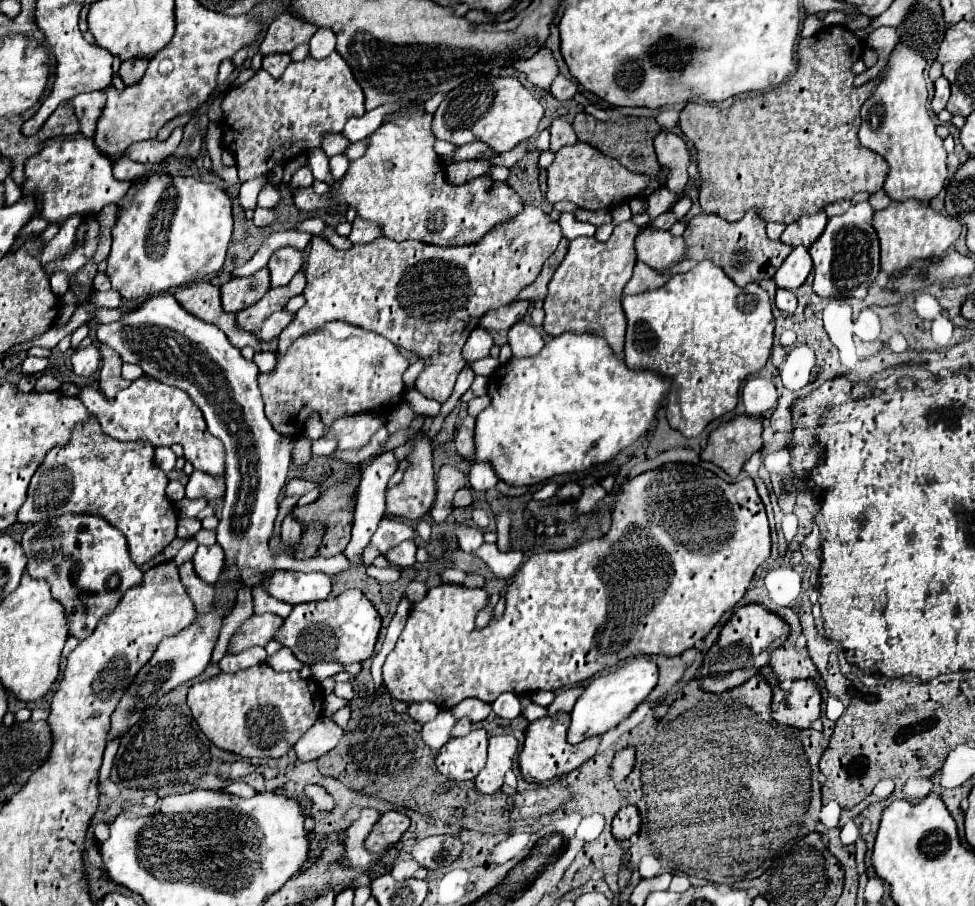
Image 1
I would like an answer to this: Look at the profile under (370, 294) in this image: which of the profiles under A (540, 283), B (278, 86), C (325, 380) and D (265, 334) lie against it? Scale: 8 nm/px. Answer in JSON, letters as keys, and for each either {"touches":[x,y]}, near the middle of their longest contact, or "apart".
{"A":{"touches":[541,270]},"B":"apart","C":{"touches":[346,322]},"D":{"touches":[287,326]}}

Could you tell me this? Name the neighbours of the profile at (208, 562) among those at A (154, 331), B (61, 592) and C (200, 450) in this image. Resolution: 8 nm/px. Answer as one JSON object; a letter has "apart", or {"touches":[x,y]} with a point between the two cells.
{"A":{"touches":[223,551]},"B":"apart","C":"apart"}

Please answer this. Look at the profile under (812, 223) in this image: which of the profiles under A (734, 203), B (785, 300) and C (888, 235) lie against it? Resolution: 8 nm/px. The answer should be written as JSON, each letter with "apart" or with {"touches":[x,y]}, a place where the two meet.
{"A":{"touches":[804,215]},"B":"apart","C":"apart"}

